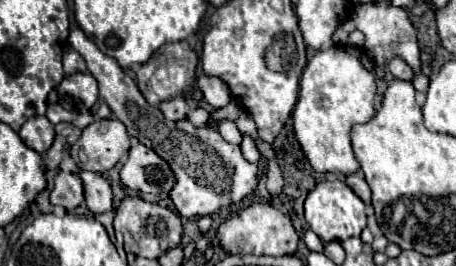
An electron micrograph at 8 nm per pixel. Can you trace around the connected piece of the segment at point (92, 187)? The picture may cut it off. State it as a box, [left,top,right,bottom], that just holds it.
[78,172,112,214]

